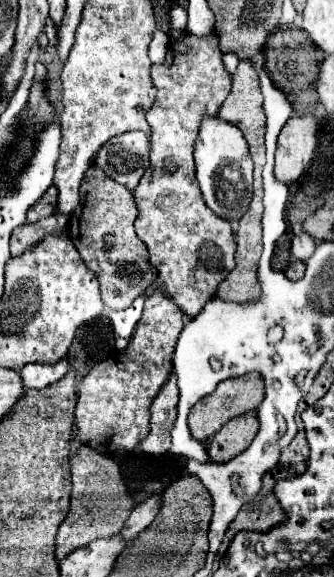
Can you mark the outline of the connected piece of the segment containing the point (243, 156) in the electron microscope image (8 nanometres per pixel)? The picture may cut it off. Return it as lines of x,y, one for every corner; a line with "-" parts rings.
206,115
200,123
200,133
194,147
196,159
196,179
204,195
206,205
228,221
238,221
252,199
252,159
248,143
232,123
226,123
218,115

